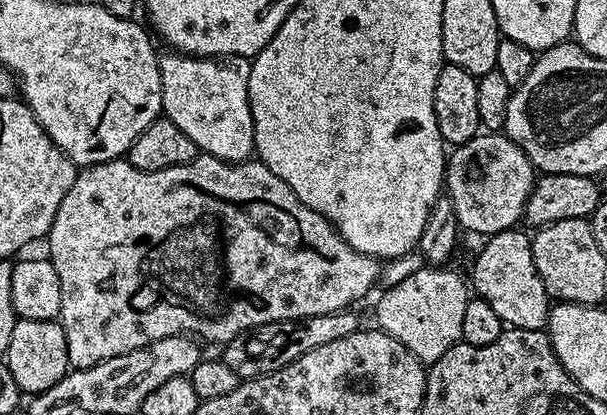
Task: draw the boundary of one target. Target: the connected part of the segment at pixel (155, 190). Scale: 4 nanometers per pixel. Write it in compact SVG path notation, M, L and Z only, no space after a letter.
M199 153L198 157L188 164L164 168L160 172L140 172L140 168L132 168L132 164L126 161L125 157L79 169L72 188L68 188L64 200L60 200L60 208L56 208L56 220L52 220L49 242L48 257L56 268L56 276L60 276L60 321L64 336L68 340L68 360L75 370L92 368L104 360L112 360L112 356L136 352L136 348L144 348L156 340L164 340L177 334L197 336L203 343L225 344L243 334L245 330L251 330L260 324L292 322L300 318L345 310L353 307L353 302L360 301L373 288L380 266L379 259L369 258L368 255L353 250L338 235L336 228L327 218L308 208L308 204L304 204L300 196L296 196L296 192L292 192L292 188L288 188L288 184L284 184L284 180L280 180L280 176L276 176L276 172L272 172L262 162L225 162L216 156L203 153Z

